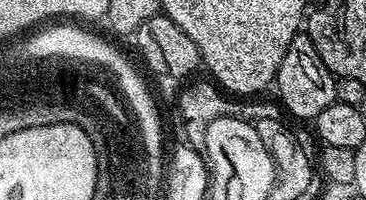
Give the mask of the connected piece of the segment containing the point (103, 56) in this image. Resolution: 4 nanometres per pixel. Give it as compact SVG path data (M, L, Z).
M52 23L39 28L36 33L26 41L21 42L20 51L25 60L36 60L40 57L48 57L55 60L66 59L67 61L90 61L112 70L114 81L122 84L120 95L129 103L131 116L138 126L144 124L146 113L154 119L162 119L160 107L143 77L138 73L133 63L110 41L98 33L78 27L76 23Z

